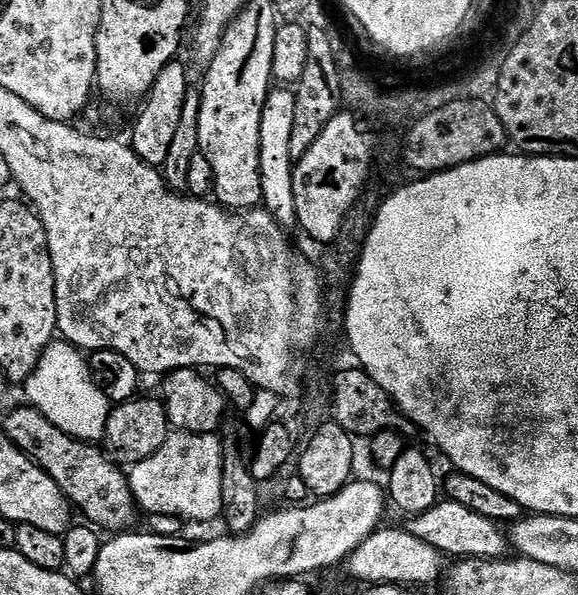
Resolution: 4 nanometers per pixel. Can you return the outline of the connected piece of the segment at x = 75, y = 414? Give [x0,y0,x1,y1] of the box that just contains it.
[25,340,113,442]

